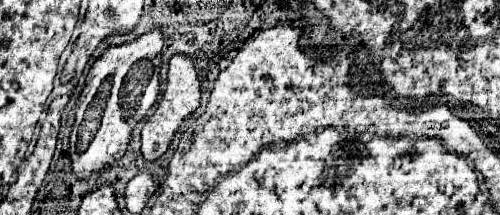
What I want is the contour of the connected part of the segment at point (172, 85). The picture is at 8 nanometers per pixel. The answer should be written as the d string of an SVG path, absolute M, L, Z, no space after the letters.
M176 53L170 59L168 85L164 89L164 97L160 99L154 115L150 115L142 127L142 155L144 155L144 159L148 159L148 161L158 159L168 149L168 145L170 145L174 133L178 131L180 123L186 117L190 117L198 109L198 105L200 105L200 79L198 79L194 61L186 53Z

